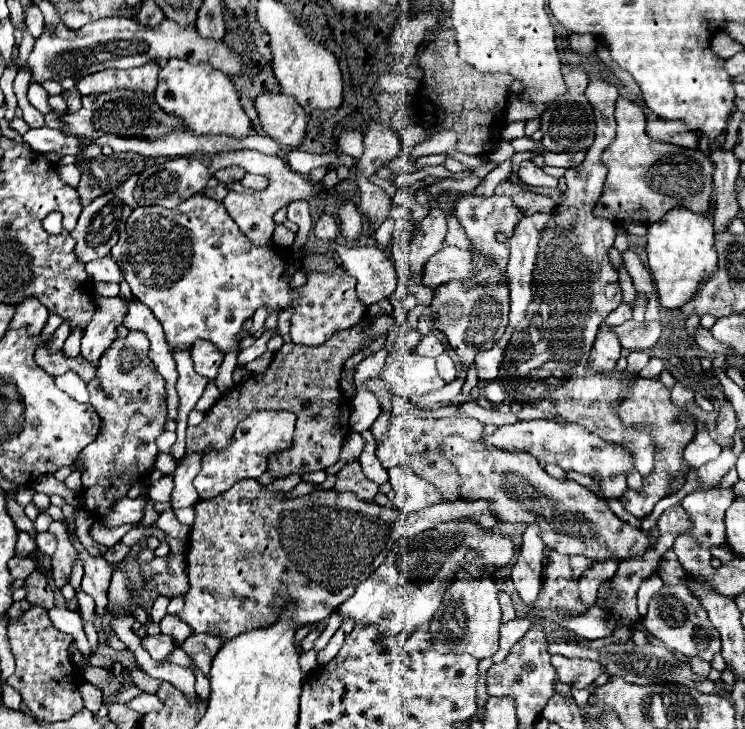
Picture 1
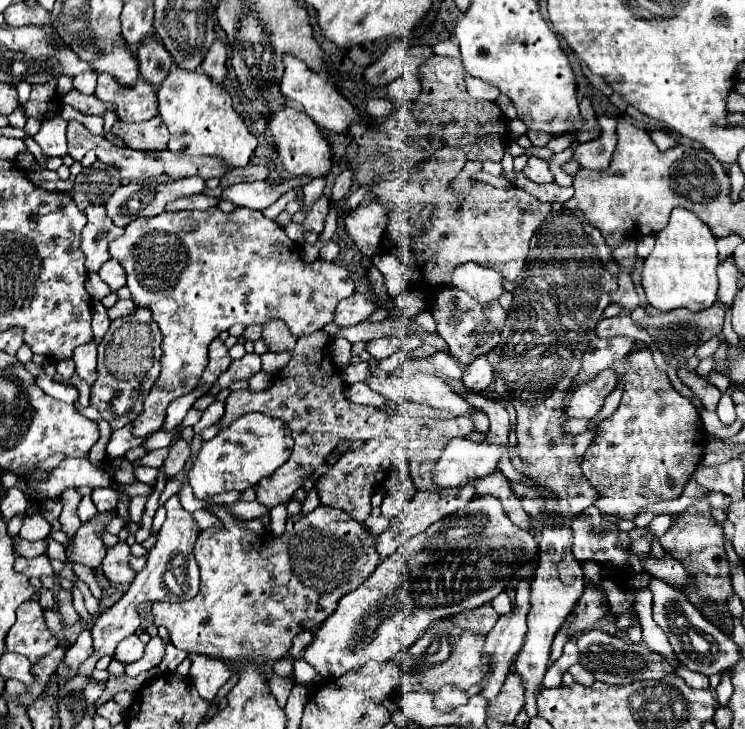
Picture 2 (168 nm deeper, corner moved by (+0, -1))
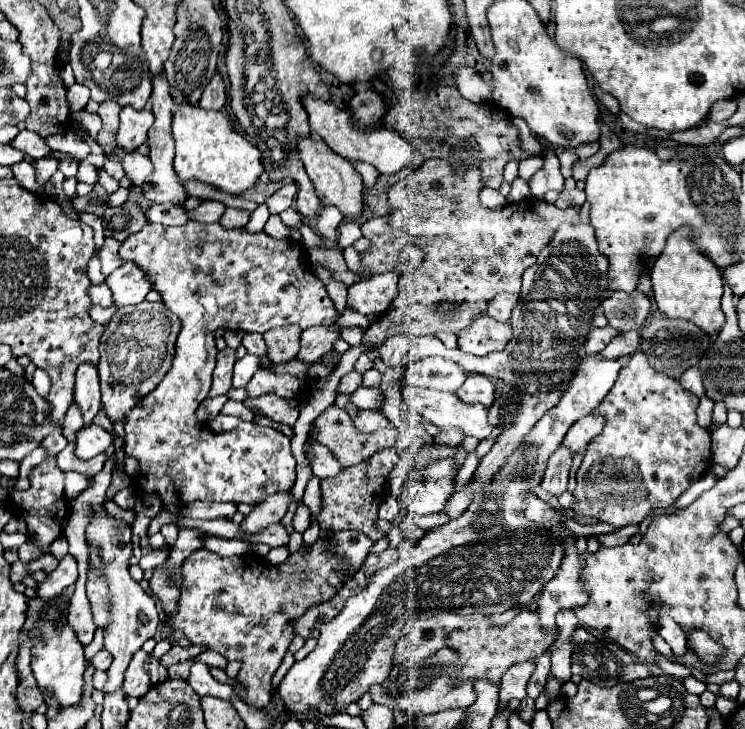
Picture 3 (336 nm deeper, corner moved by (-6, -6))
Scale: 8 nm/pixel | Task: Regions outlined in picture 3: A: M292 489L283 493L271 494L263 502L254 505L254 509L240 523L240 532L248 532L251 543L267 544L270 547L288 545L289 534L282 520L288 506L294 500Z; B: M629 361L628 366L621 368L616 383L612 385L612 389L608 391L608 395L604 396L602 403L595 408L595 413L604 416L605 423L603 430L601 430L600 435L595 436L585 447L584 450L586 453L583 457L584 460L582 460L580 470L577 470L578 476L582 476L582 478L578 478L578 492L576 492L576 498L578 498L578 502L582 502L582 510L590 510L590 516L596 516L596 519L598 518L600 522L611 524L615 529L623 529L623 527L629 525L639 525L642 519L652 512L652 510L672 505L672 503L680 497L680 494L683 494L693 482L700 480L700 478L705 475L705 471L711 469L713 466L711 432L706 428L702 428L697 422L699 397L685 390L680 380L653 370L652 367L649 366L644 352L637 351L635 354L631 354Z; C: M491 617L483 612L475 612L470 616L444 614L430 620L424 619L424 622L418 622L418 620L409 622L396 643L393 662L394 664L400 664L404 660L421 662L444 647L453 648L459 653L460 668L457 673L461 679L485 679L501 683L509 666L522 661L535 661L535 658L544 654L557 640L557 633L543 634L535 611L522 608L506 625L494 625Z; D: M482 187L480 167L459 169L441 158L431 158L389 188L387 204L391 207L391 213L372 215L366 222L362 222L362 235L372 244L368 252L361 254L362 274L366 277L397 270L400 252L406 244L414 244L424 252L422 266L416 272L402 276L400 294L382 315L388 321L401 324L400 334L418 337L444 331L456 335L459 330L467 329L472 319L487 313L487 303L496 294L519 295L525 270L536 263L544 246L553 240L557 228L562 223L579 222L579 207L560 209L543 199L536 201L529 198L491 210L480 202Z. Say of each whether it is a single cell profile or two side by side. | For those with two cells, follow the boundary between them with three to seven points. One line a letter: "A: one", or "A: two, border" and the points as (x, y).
A: two, border (280, 521), (270, 523), (248, 536)
B: one
C: one
D: one

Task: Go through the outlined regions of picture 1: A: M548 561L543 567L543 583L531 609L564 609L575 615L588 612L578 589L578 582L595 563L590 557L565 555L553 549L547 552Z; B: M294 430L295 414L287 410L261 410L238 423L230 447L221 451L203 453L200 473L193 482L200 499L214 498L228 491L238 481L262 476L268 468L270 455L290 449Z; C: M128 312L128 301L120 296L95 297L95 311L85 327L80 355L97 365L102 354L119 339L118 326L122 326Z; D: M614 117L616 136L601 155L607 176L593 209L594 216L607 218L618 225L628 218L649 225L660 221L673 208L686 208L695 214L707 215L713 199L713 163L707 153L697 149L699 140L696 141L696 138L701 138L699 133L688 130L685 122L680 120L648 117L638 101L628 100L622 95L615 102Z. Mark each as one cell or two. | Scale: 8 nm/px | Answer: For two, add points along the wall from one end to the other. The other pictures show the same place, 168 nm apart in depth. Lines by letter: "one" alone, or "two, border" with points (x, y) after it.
A: one
B: one
C: one
D: two, border (648, 117), (644, 128), (652, 137), (659, 141), (668, 141), (696, 149)

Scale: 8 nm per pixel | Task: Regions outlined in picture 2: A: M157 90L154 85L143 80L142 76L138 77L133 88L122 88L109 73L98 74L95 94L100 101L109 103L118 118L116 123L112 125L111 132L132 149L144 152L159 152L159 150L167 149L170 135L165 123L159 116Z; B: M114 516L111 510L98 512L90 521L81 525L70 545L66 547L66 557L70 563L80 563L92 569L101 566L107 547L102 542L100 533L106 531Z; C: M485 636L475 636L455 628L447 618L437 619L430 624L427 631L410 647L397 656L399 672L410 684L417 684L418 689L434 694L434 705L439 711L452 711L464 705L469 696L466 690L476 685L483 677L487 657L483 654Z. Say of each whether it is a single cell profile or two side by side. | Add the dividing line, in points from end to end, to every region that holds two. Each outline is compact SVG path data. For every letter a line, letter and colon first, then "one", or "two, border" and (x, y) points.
A: two, border (158, 116), (132, 123), (124, 123), (118, 120)
B: one
C: two, border (465, 690), (447, 683), (439, 691), (433, 693)

